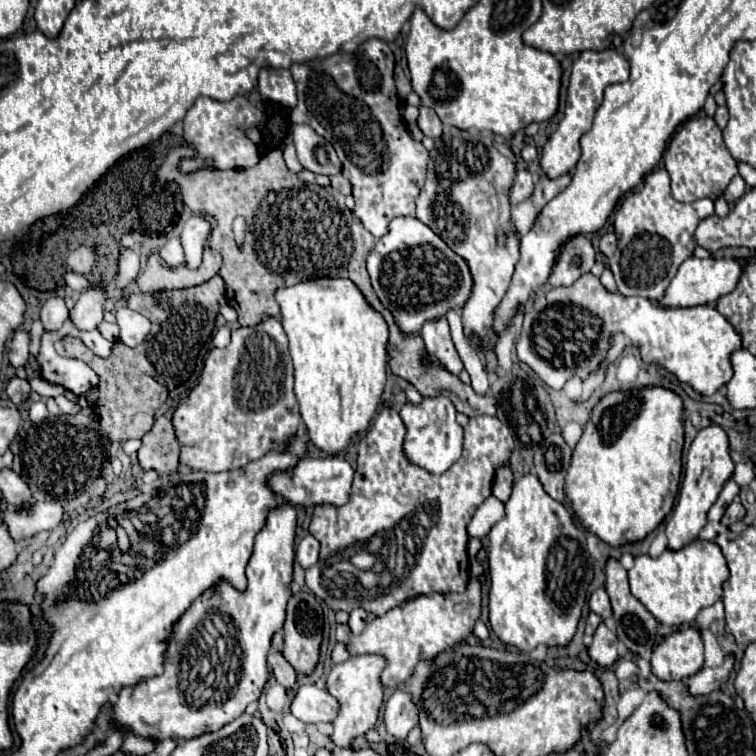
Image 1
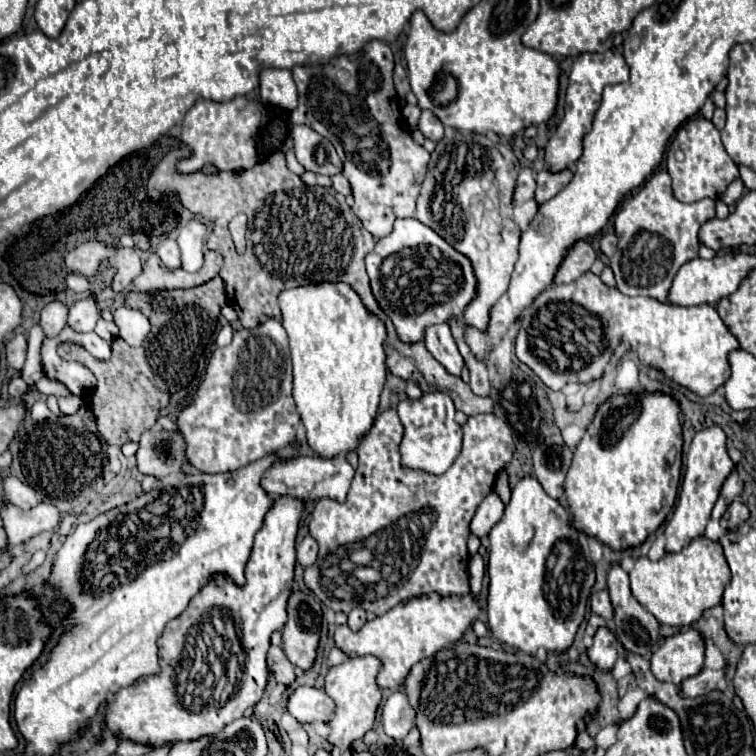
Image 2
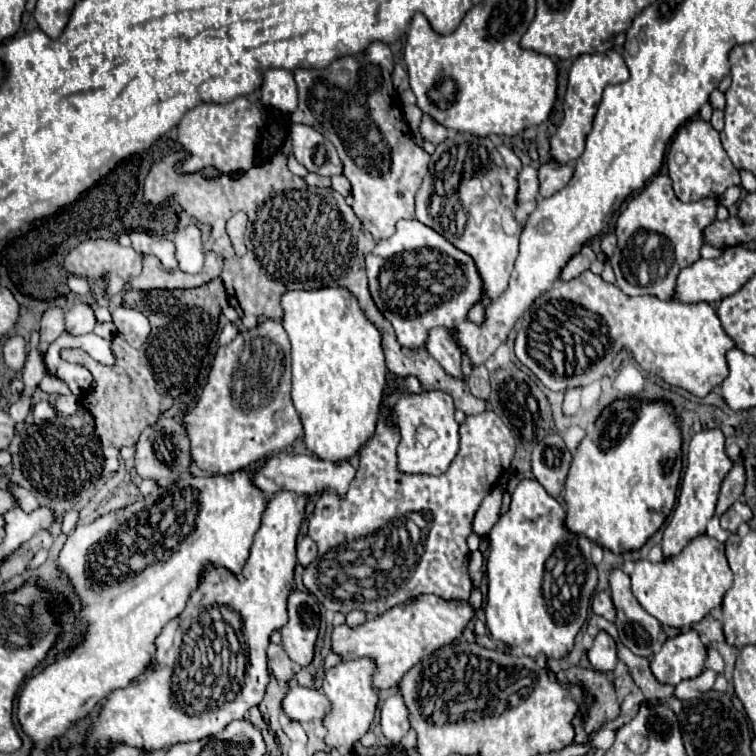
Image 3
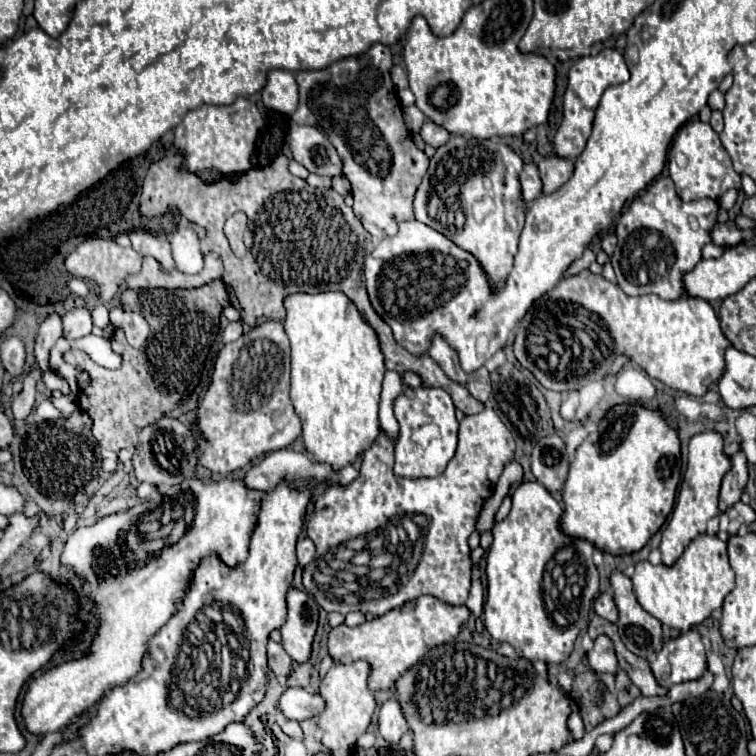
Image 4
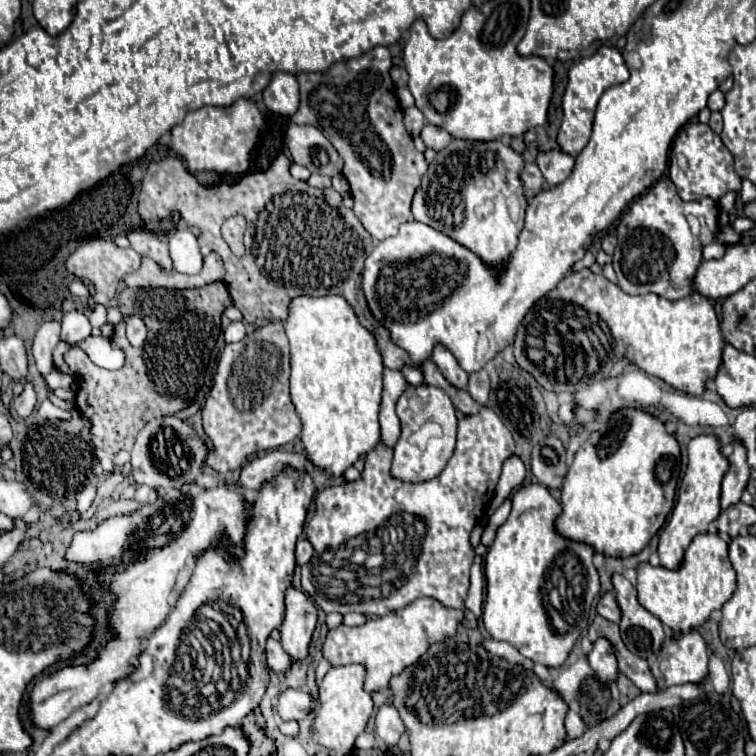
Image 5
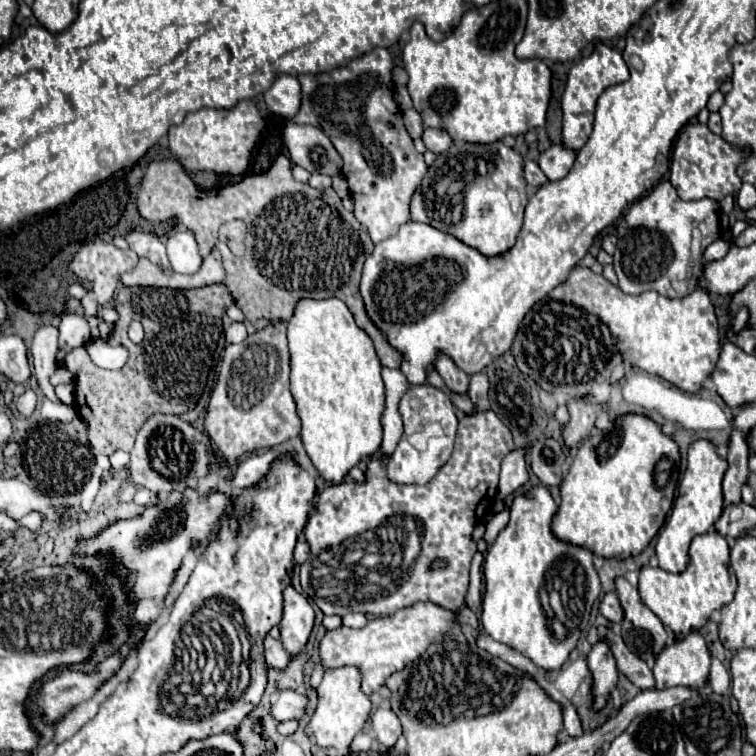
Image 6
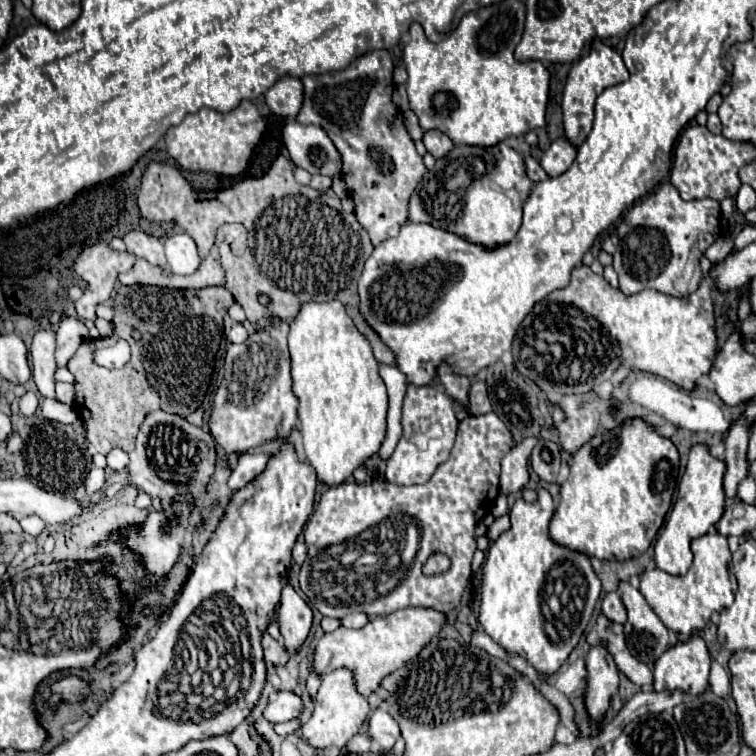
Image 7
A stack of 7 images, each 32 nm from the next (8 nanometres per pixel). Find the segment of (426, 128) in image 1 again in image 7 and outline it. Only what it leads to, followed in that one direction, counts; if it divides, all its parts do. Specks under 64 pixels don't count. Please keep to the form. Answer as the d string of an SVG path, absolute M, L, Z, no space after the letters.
M428 130L428 132L424 132L422 142L424 142L426 150L428 150L434 158L446 156L446 152L450 152L450 148L454 146L452 140L450 140L444 132L440 132L440 130Z

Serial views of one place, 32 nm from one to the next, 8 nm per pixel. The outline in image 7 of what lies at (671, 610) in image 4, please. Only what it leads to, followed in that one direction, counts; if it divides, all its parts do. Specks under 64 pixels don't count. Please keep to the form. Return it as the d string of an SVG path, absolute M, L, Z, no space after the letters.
M710 530L708 534L694 538L692 554L694 562L682 576L672 576L660 568L644 570L640 574L640 592L646 598L648 606L656 612L656 616L664 622L668 630L674 630L684 636L702 630L708 624L712 612L720 612L722 608L730 606L738 588L736 576L730 568L730 550L726 536L718 534L716 530Z

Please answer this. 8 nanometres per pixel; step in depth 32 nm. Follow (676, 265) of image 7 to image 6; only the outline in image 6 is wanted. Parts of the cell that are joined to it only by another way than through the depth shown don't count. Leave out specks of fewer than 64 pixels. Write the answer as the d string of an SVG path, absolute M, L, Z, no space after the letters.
M668 178L660 180L646 196L638 198L618 224L614 270L626 294L656 290L666 298L684 298L696 290L702 252L720 238L720 204L710 198L684 202Z

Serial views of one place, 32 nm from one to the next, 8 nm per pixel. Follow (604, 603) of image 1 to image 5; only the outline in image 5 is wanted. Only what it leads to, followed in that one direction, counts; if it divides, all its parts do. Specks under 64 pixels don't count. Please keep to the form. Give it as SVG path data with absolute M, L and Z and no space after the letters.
M606 592L606 594L600 598L600 602L598 602L598 606L596 606L596 612L598 612L602 618L610 620L610 622L618 622L618 620L620 620L620 608L618 608L618 604L616 604L614 592Z

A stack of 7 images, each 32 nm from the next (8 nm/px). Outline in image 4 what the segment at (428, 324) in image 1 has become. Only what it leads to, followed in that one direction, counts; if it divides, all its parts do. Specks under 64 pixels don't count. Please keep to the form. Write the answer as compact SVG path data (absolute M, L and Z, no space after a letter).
M440 334L432 336L432 344L428 348L428 354L438 362L438 366L446 372L446 376L450 376L452 380L456 380L460 384L466 384L468 376L460 368L458 352Z

